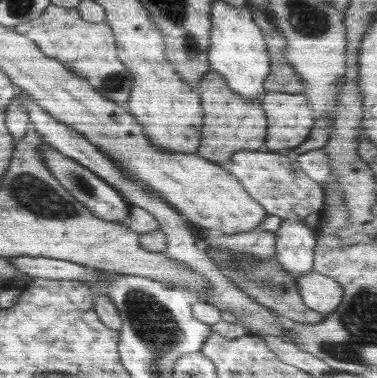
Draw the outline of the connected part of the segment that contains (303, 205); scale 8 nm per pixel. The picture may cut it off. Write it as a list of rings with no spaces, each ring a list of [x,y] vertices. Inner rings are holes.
[[[238,150],[222,168],[233,175],[269,214],[281,219],[303,222],[309,214],[320,213],[325,208],[323,185],[302,172],[297,160],[290,160],[279,151]]]

